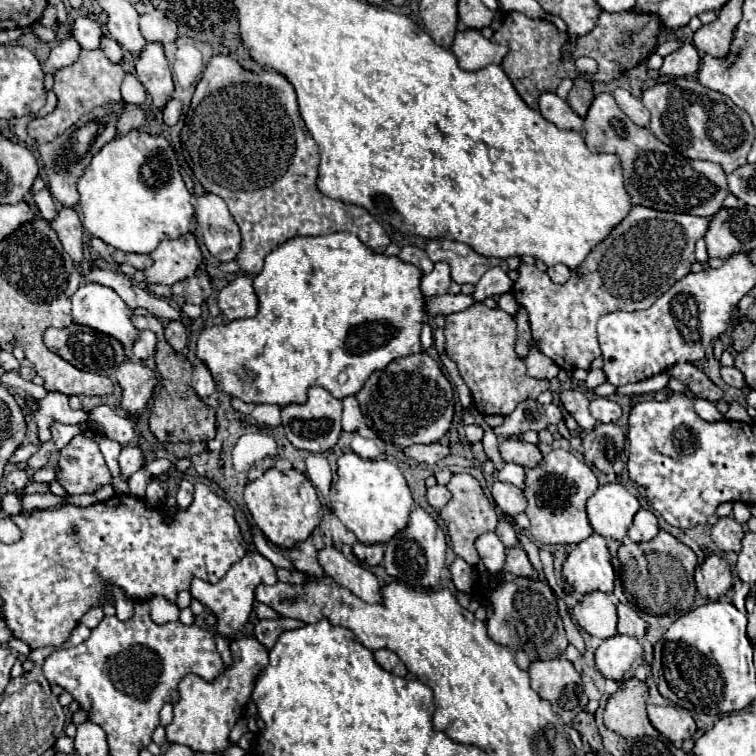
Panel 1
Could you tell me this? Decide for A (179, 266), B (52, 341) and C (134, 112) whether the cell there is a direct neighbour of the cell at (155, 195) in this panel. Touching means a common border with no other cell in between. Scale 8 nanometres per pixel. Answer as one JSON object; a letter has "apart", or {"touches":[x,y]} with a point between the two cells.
{"A":{"touches":[169,238]},"B":"apart","C":{"touches":[129,131]}}

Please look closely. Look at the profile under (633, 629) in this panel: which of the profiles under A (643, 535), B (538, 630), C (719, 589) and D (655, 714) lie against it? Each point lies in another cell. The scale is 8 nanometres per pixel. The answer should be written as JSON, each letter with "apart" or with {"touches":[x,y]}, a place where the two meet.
{"A":"apart","B":"apart","C":"apart","D":"apart"}

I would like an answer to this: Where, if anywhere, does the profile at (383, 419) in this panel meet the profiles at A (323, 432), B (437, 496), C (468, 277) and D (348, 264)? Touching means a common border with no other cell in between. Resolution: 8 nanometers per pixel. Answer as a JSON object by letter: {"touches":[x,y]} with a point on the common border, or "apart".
{"A":"apart","B":"apart","C":"apart","D":{"touches":[384,367]}}

